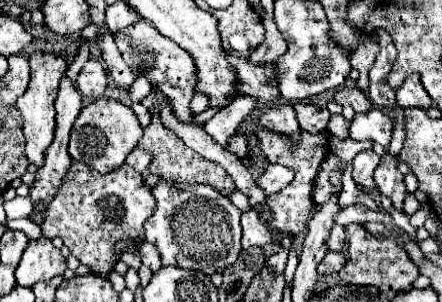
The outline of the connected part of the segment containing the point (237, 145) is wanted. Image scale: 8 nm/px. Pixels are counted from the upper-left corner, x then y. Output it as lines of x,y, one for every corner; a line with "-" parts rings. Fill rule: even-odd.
235,134
229,142
229,152
237,154
239,158
245,158
247,156
247,140
243,134

